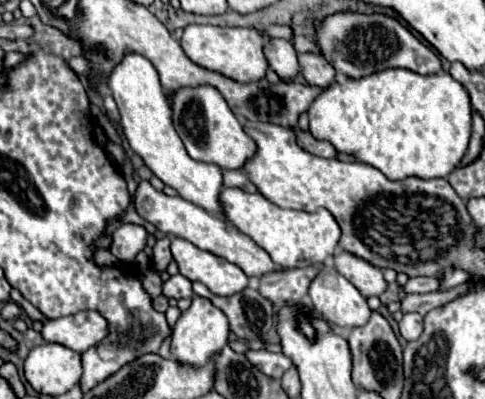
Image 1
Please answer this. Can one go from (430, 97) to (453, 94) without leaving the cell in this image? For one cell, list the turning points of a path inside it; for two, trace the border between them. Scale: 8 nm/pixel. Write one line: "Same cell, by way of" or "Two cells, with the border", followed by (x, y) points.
Same cell, by way of (447, 86)

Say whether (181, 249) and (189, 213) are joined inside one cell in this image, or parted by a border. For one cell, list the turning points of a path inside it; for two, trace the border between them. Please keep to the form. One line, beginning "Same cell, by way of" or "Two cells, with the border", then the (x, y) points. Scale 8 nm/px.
Two cells, with the border (170, 237), (179, 236), (184, 238), (184, 240), (192, 242), (194, 246), (238, 265), (246, 273), (246, 276), (249, 277)

